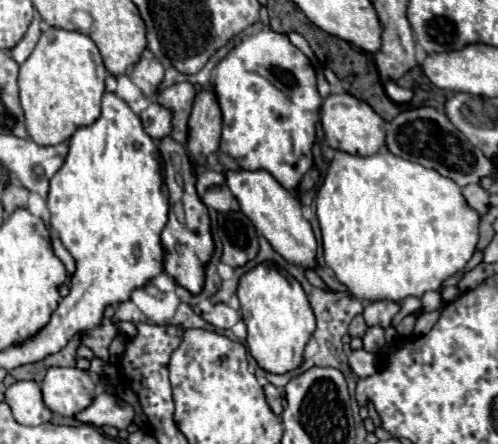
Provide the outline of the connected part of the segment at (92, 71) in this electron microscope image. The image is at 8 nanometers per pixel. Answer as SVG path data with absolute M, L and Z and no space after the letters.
M60 28L42 32L36 48L20 66L20 104L30 138L40 146L54 146L68 140L76 128L92 124L100 116L106 68L90 36Z

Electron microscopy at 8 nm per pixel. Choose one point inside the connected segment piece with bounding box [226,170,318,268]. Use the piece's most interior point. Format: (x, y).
(276, 213)

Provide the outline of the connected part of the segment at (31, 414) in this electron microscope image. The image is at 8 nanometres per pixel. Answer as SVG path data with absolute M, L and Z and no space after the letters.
M32 380L14 382L6 390L6 404L12 408L16 422L26 426L38 426L52 418L52 412L42 402L40 386Z

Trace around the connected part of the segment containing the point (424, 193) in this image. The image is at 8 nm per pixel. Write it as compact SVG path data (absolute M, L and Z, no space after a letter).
M336 150L324 184L318 190L316 214L322 228L326 264L334 270L334 276L348 286L354 298L368 302L402 302L406 296L420 298L428 290L440 290L446 278L466 266L478 244L480 214L466 204L460 186L388 150L380 150L374 156L352 156Z

